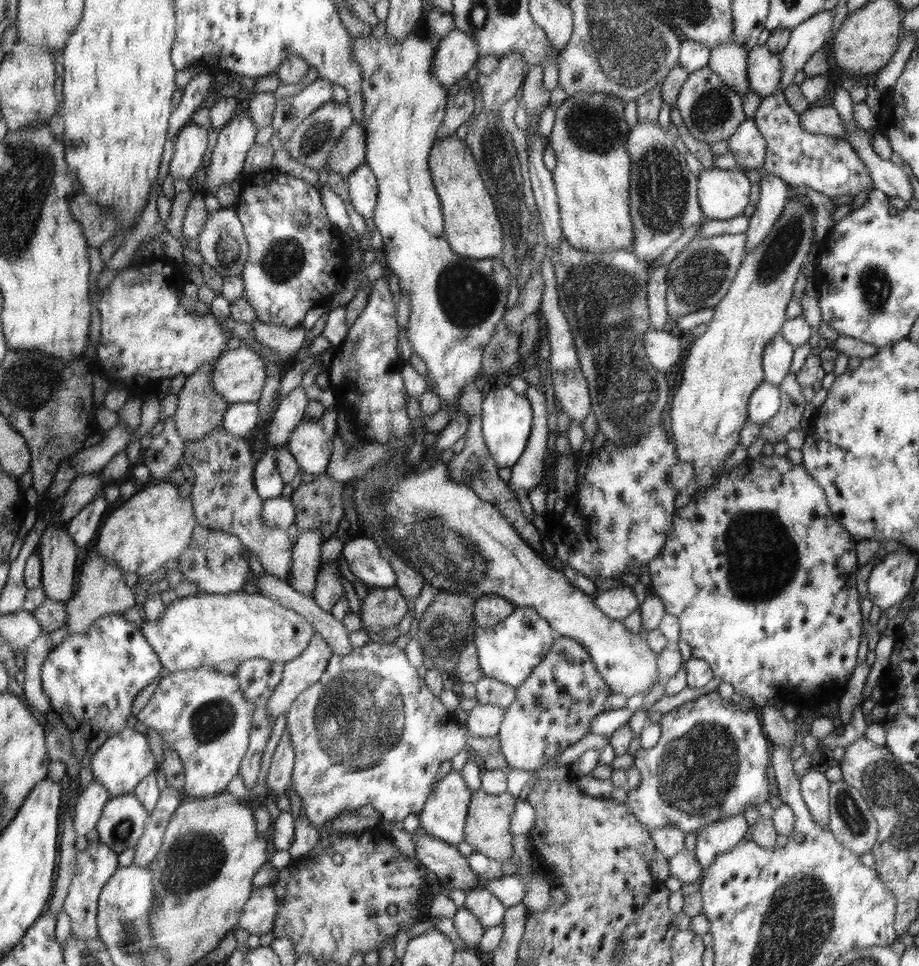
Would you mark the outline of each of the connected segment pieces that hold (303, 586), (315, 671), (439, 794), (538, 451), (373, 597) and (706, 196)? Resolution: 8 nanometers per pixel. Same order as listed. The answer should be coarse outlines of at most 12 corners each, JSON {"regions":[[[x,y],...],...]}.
{"regions":[[[301,530],[287,584],[312,597],[318,584],[322,532]],[[315,632],[266,701],[272,725],[322,678],[333,655]],[[461,771],[436,783],[419,814],[434,838],[466,840],[472,790]],[[538,385],[525,391],[533,407],[531,440],[512,466],[508,490],[542,484],[548,446],[548,406]],[[368,589],[360,604],[365,632],[398,625],[409,603],[398,589]],[[702,169],[704,218],[744,215],[751,184],[743,170]]]}

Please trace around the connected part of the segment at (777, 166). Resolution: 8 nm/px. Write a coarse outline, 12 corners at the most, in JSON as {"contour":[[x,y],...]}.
{"contour":[[783,91],[753,120],[762,169],[832,199],[875,188],[846,138],[804,130]]}

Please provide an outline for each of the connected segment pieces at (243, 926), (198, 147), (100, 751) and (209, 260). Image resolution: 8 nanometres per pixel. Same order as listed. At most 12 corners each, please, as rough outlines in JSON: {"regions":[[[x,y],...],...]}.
{"regions":[[[267,883],[252,890],[238,928],[266,939],[279,901]],[[188,122],[174,139],[169,175],[189,180],[201,168],[207,130]],[[124,727],[96,750],[93,780],[111,798],[156,768],[148,738]],[[234,207],[209,213],[198,235],[204,263],[240,275],[251,253]]]}

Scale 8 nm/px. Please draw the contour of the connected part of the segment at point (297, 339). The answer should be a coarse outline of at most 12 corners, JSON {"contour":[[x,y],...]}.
{"contour":[[251,324],[257,342],[284,363],[306,349],[304,327]]}

